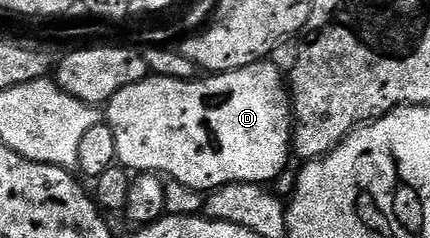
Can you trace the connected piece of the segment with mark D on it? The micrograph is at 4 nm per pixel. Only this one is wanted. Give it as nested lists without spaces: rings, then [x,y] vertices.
[[[271,61],[252,63],[243,69],[213,73],[208,77],[192,79],[172,79],[162,75],[150,74],[148,78],[137,84],[127,85],[119,89],[107,102],[107,122],[111,133],[115,133],[115,153],[120,166],[130,167],[133,173],[156,173],[168,177],[174,183],[182,183],[192,191],[208,193],[217,187],[232,183],[259,183],[269,185],[273,179],[279,177],[282,170],[290,166],[291,144],[293,141],[293,108],[291,106],[291,91],[287,86],[287,79],[283,72]]]

